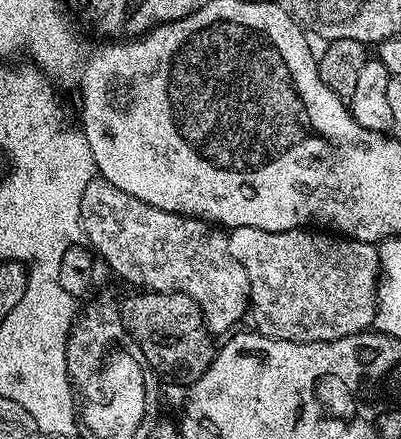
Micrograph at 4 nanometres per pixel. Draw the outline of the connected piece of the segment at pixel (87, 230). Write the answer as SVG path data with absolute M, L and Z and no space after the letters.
M97 176L82 192L80 228L87 245L100 258L104 257L105 264L132 288L175 292L193 298L214 336L227 335L236 328L231 326L238 325L240 317L249 313L250 280L246 268L230 256L227 233L213 223L154 208Z

